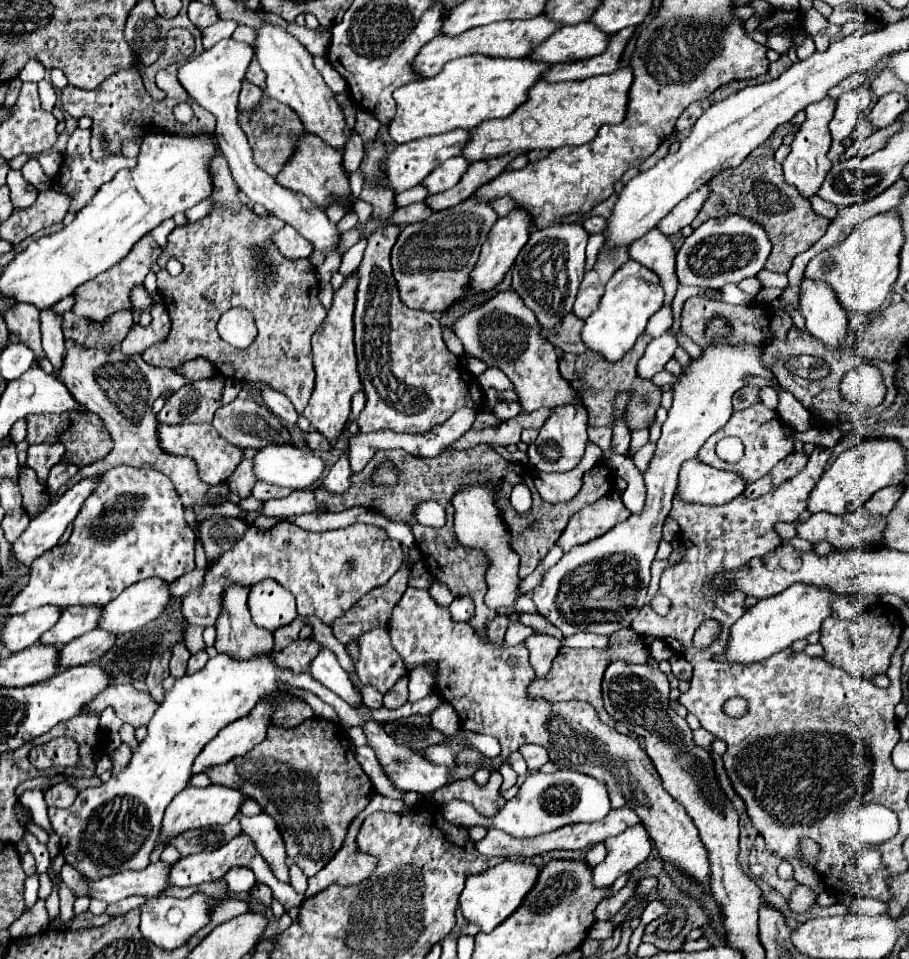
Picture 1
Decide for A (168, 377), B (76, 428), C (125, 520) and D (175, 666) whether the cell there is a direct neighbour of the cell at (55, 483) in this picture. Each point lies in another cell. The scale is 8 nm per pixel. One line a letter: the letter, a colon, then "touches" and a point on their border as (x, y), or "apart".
A: touches (65, 485)
B: touches (70, 462)
C: apart
D: apart

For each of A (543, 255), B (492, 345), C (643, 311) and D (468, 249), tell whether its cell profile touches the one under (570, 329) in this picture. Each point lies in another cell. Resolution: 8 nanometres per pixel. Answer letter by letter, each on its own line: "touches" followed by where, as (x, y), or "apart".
A: touches (562, 318)
B: touches (547, 340)
C: touches (581, 335)
D: apart

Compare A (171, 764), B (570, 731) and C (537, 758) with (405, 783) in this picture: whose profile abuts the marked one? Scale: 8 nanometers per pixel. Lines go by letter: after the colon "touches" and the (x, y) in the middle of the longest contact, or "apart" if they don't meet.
A: touches (370, 720)
B: touches (468, 764)
C: apart

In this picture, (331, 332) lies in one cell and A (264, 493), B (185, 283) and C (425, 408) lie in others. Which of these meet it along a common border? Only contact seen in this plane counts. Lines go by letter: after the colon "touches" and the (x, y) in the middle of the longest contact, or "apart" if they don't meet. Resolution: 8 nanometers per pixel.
A: apart
B: touches (312, 361)
C: touches (353, 333)

